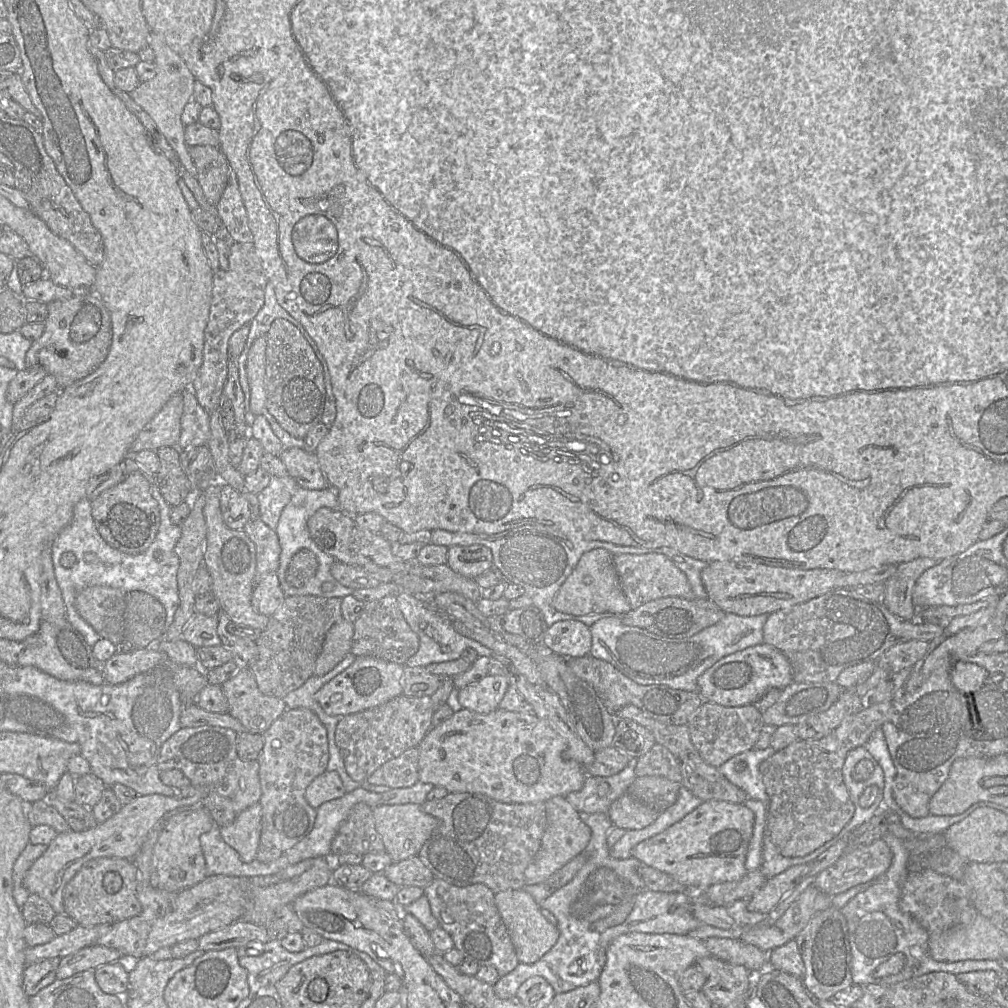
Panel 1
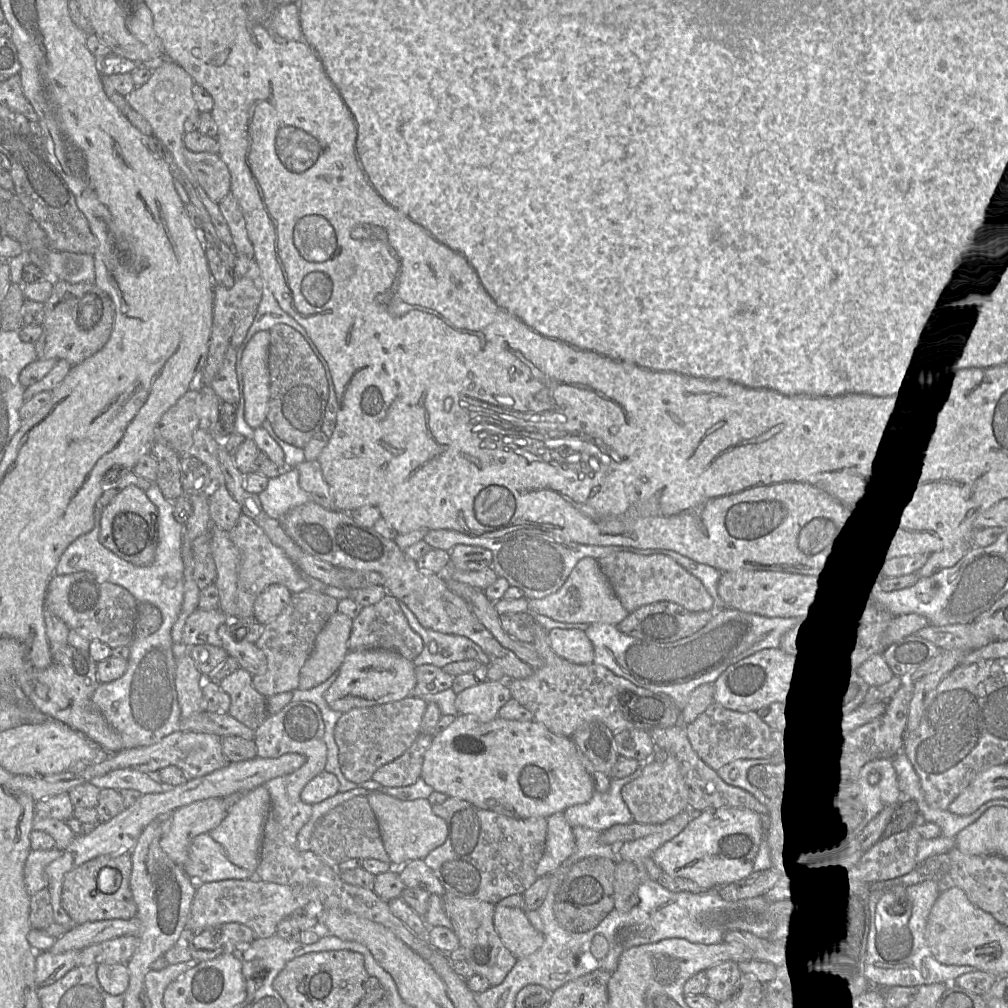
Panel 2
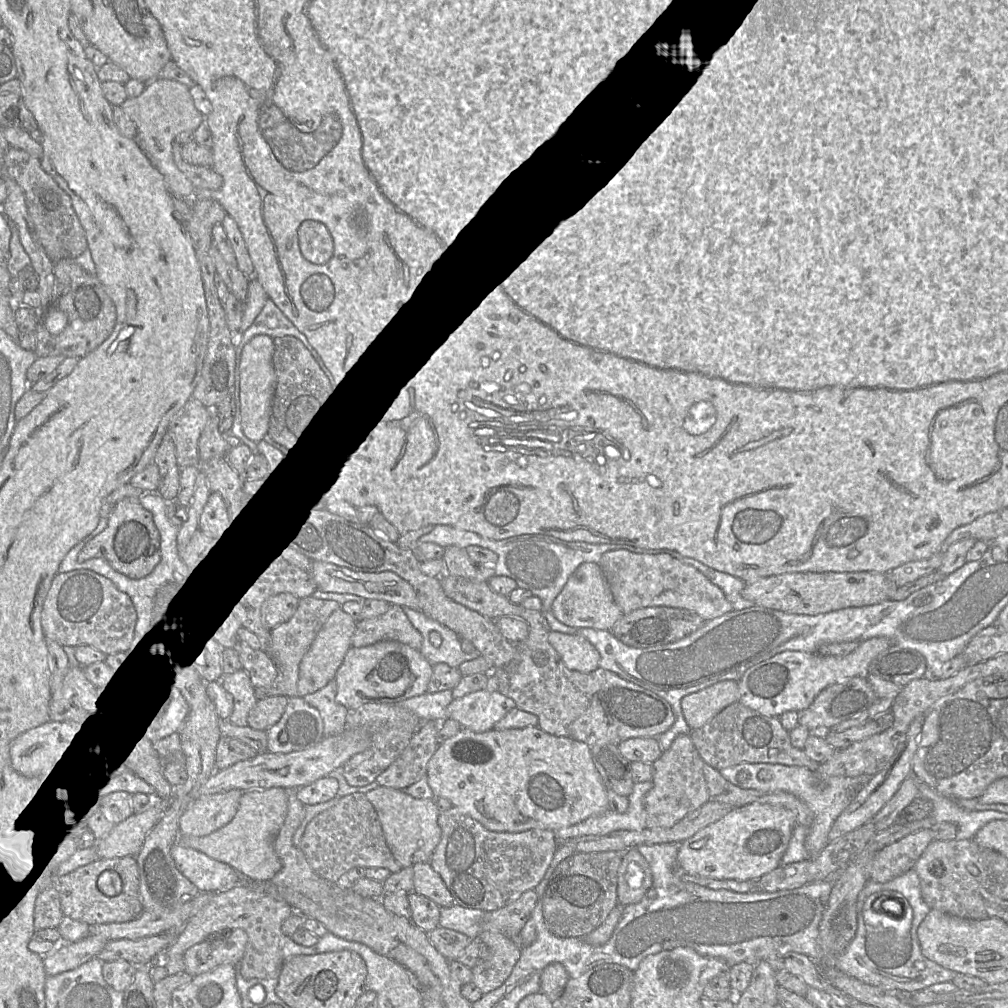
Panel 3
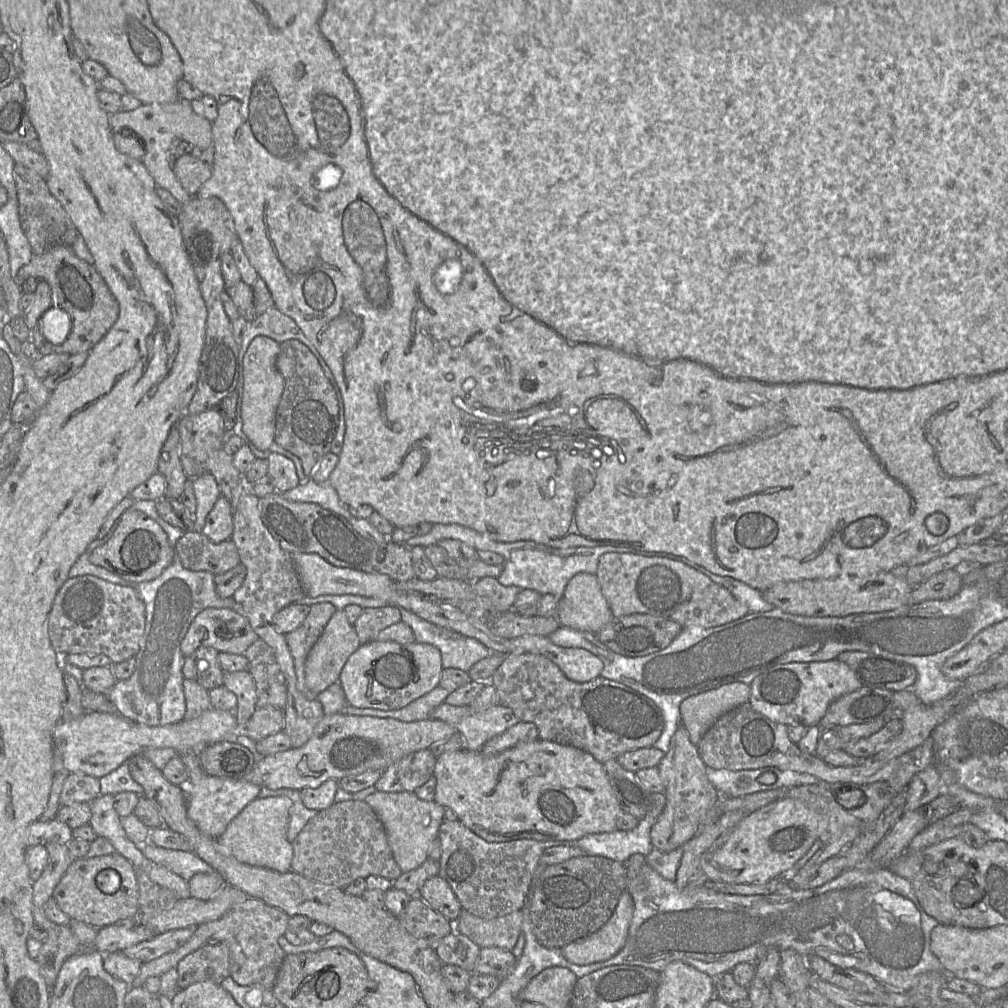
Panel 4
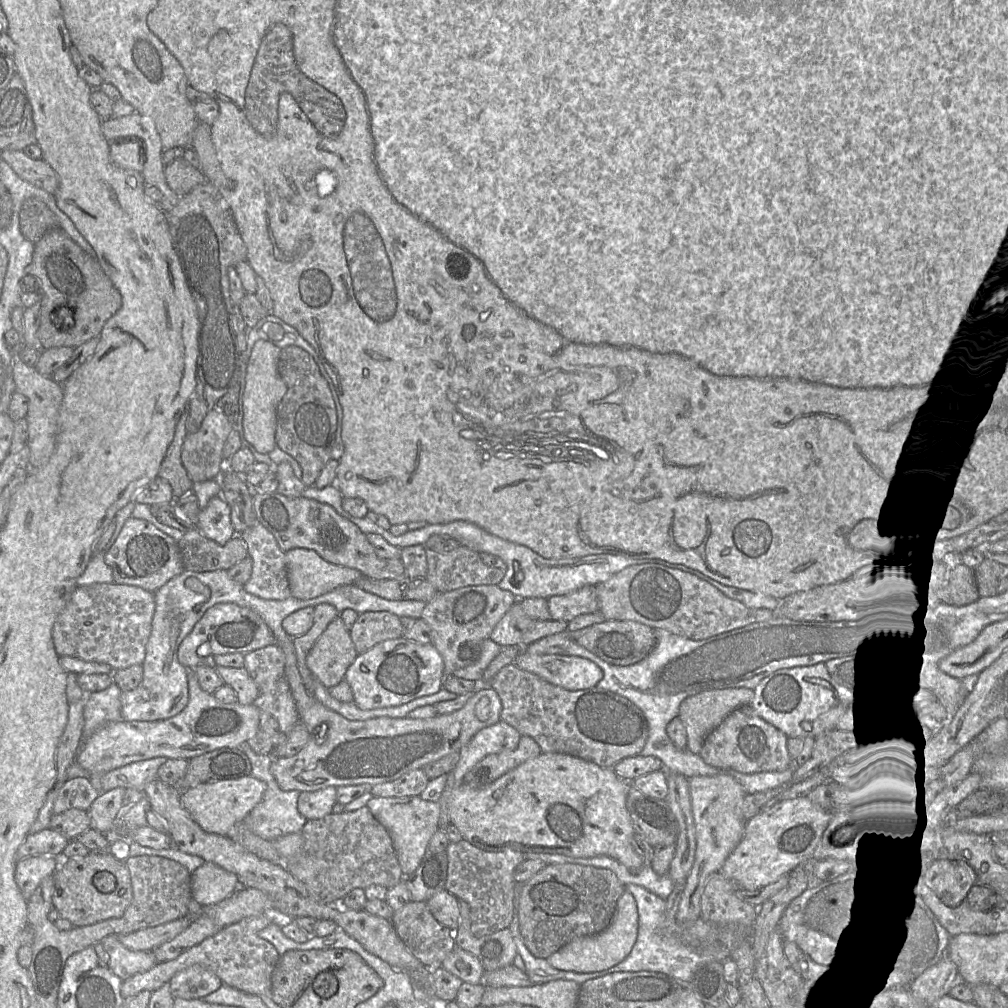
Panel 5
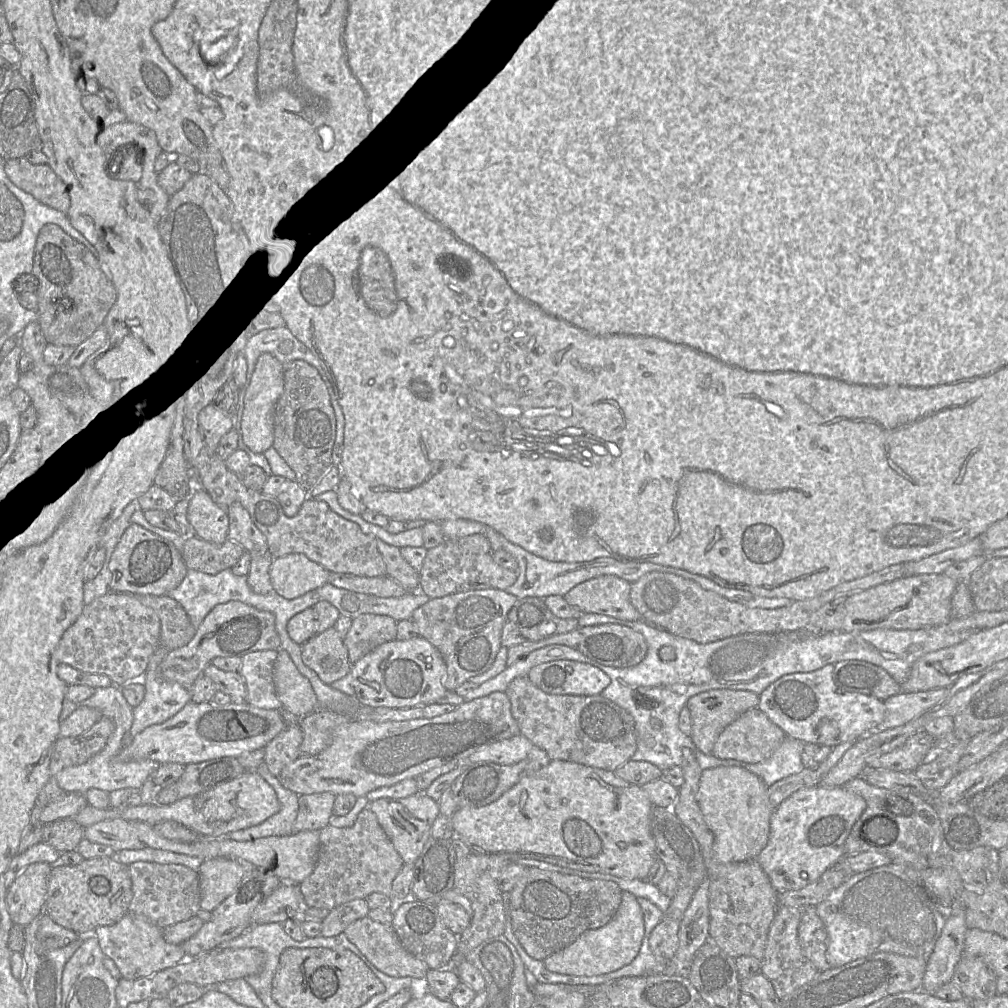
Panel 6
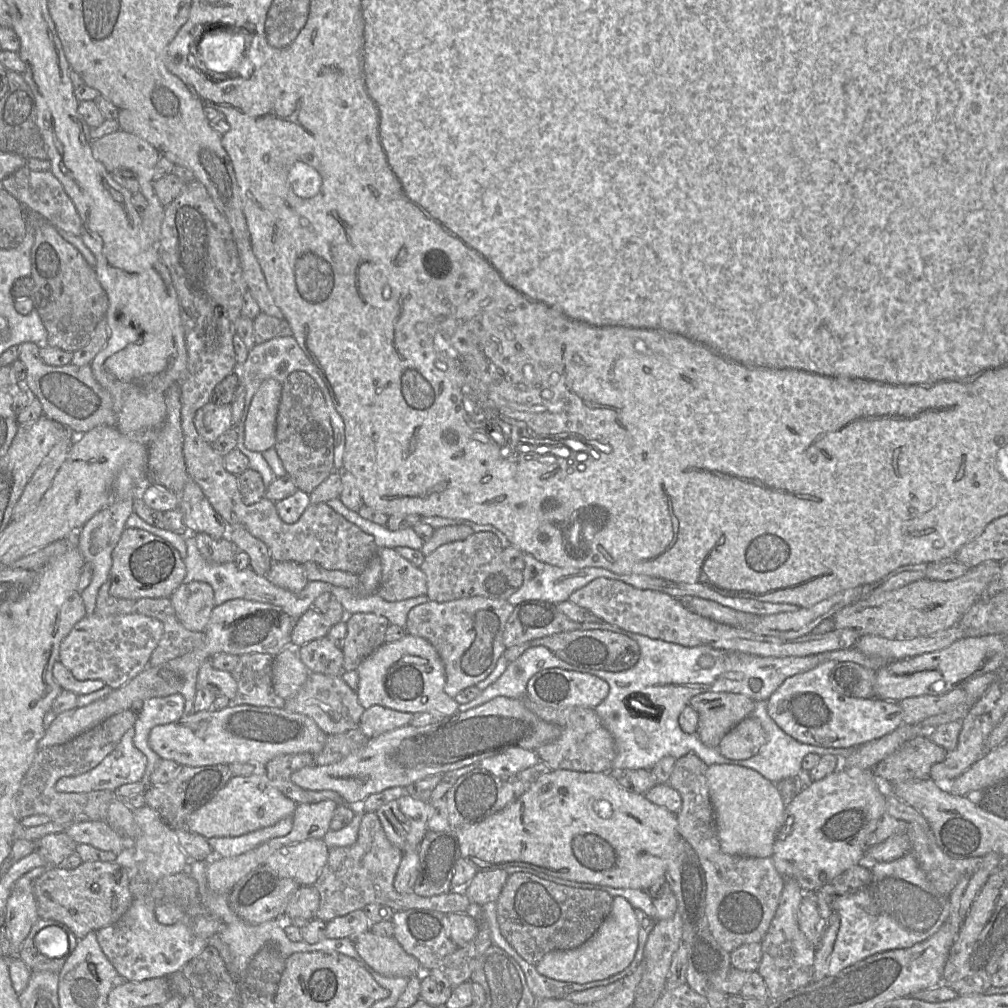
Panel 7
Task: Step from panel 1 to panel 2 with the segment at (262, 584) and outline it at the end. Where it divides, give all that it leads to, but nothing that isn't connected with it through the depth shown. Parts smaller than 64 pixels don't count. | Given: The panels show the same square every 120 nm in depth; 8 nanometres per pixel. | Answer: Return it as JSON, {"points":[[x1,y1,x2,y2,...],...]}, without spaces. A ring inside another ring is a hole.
{"points":[[282,584,266,587,254,602,254,619,262,625,275,619,289,603,291,594]]}

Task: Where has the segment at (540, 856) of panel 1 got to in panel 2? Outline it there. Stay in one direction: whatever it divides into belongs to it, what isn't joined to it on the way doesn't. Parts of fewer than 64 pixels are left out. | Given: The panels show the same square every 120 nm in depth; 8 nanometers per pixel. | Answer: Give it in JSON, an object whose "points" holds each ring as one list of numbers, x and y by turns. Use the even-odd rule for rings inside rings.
{"points":[[564,812,550,815,547,821,545,848,535,870,538,878,551,875,575,848,573,827,566,821]]}

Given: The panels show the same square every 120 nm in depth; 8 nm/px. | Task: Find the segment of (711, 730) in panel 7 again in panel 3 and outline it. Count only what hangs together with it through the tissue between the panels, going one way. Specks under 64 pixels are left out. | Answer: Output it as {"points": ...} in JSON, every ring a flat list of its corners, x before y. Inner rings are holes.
{"points":[[723,680,684,696,681,707,691,730,701,728,724,708,738,702,738,681]]}

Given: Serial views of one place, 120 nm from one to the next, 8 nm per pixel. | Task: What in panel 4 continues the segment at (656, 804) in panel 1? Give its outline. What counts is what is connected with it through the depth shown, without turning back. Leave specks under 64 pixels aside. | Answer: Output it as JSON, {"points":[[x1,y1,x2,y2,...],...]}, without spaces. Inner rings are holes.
{"points":[[681,724,671,739,670,749,658,765,664,783,665,807,650,830,653,848,663,852,683,847,703,827,704,816,717,803,719,791,708,780,706,765,700,758,698,747,689,738]]}

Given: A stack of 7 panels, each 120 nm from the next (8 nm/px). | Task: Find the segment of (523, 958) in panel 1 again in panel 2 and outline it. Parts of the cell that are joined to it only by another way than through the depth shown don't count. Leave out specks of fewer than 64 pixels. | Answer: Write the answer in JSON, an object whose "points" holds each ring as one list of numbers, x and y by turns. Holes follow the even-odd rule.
{"points":[[496,904,493,922,502,943,517,959,534,953,544,942,543,934,529,922,526,910]]}

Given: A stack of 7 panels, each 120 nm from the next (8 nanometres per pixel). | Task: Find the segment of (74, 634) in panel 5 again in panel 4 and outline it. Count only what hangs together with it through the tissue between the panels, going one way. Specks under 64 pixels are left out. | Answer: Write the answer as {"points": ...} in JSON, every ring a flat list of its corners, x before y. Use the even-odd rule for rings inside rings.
{"points":[[93,575,68,578,58,590,48,615,47,627,54,650,62,657,69,654,105,654,112,664,135,657,146,626,146,606,133,586,111,583]]}

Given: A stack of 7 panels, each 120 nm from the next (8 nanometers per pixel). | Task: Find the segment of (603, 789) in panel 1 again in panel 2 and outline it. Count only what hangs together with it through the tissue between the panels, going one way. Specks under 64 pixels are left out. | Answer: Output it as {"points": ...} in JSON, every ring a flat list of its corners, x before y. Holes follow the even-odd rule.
{"points":[[640,762,632,774,623,778,611,778,606,792,596,791,592,798,581,804,575,804,564,811,566,821,571,827,584,826,603,831,616,824,629,824,633,815,625,803,621,790,624,785,641,776,645,762]]}

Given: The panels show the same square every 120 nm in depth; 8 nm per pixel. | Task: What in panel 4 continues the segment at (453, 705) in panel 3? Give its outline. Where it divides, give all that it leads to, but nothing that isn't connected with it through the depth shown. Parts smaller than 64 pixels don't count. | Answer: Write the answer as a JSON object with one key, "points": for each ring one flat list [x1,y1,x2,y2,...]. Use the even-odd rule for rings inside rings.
{"points":[[442,703,435,708,431,719,441,720,464,736,464,747,470,751,482,751,485,743,519,722,513,711,501,704,474,713,469,705,453,706]]}

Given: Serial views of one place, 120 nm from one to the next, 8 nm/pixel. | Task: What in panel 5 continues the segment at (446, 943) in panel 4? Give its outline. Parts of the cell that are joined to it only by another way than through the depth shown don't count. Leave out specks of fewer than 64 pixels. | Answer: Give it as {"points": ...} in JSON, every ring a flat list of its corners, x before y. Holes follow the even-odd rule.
{"points":[[456,946,442,961,441,966,471,984,482,983,485,970,476,956]]}

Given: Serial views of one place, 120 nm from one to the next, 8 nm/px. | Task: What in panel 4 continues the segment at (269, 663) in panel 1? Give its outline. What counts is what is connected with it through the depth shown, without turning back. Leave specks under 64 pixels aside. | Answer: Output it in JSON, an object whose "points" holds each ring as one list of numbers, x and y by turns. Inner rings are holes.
{"points":[[331,603,313,604,304,622,296,630,285,635,293,660,297,689,307,700,316,700,318,694,312,692,305,683,305,661,335,611,336,608]]}

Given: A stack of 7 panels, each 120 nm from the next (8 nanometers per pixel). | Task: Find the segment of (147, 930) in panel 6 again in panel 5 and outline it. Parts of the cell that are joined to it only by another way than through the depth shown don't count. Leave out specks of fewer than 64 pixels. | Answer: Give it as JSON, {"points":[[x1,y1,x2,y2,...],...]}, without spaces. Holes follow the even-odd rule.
{"points":[[117,935,106,936,100,944,108,954,108,968,123,981,150,970,158,963,152,951,128,949]]}

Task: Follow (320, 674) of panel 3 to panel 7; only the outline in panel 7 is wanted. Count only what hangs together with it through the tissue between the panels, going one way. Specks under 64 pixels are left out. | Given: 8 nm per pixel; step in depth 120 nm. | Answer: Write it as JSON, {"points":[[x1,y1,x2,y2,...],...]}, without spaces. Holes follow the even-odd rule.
{"points":[[327,636,302,645,297,652,309,672,340,676,344,672,343,652]]}

